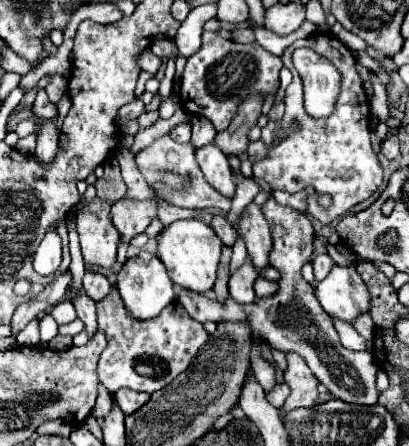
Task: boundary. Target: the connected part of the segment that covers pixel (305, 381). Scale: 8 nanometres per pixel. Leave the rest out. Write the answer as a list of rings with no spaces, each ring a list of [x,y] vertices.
[[[288,352],[286,360],[288,360],[288,370],[284,372],[284,380],[288,382],[292,392],[282,406],[284,412],[288,412],[292,408],[300,408],[300,406],[312,406],[314,392],[318,388],[316,376],[312,374],[308,364],[298,354]]]

